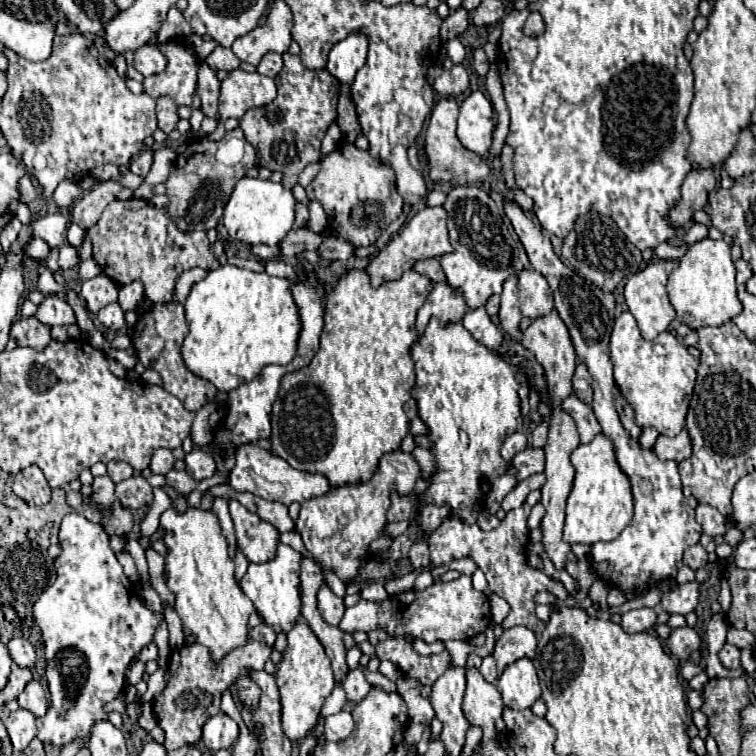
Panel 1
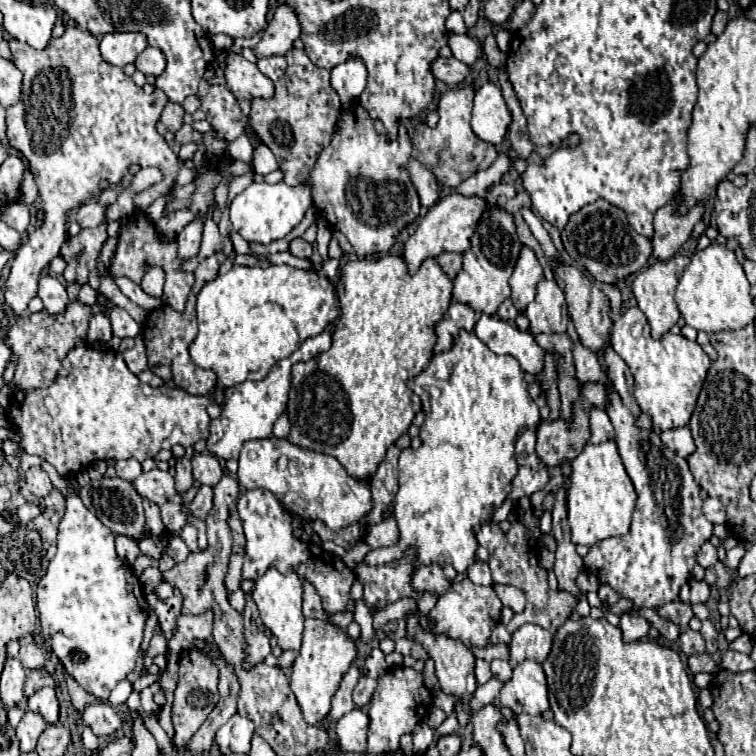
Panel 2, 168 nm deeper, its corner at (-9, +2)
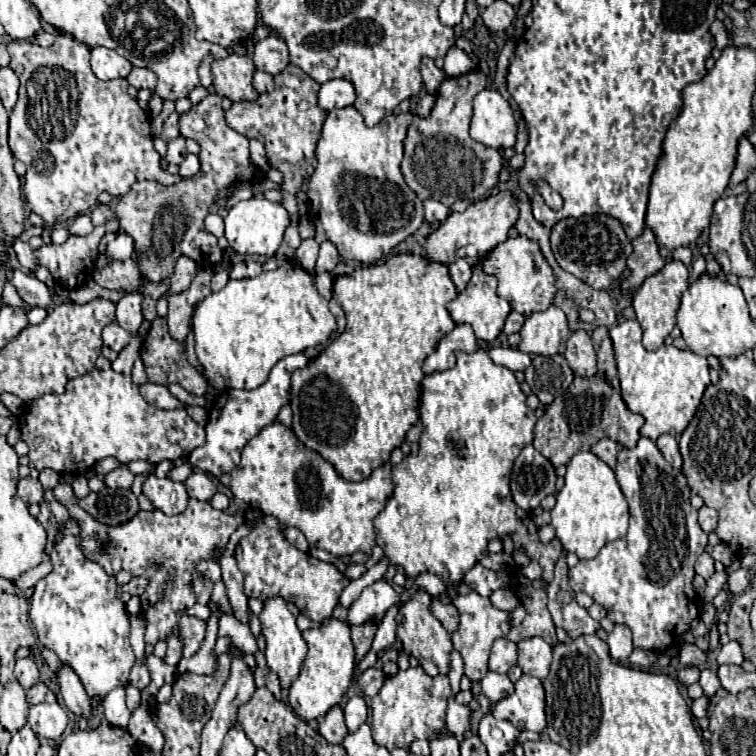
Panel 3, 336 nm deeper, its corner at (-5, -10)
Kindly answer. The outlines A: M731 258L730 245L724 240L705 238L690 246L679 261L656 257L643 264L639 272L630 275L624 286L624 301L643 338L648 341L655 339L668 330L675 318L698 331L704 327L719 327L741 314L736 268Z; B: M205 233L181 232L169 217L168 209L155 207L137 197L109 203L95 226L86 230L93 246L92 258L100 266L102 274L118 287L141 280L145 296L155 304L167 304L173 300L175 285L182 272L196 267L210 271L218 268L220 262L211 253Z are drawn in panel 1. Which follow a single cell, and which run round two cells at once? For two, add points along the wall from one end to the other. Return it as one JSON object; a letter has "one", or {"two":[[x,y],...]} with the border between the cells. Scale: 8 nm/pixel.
{"A":{"two":[[678,261],[677,267],[668,276],[665,284],[666,294],[676,317]]},"B":"one"}

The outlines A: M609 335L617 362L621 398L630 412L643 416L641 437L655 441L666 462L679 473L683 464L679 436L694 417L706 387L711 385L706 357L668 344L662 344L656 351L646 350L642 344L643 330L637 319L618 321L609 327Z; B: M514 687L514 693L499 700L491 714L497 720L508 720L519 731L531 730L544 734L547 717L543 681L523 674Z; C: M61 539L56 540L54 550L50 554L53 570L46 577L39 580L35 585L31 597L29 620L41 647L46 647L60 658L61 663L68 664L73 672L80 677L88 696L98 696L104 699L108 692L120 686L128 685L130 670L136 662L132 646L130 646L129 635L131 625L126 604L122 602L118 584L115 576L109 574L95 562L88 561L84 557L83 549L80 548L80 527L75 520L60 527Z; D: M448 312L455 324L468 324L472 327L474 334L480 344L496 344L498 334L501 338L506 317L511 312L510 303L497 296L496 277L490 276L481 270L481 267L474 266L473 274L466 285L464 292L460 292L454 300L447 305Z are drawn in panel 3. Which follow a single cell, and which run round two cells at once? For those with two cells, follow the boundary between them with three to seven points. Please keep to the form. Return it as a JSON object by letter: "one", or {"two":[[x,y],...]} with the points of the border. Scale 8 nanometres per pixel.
{"A":{"two":[[678,439],[665,432],[657,438],[657,441]]},"B":"one","C":"one","D":"one"}

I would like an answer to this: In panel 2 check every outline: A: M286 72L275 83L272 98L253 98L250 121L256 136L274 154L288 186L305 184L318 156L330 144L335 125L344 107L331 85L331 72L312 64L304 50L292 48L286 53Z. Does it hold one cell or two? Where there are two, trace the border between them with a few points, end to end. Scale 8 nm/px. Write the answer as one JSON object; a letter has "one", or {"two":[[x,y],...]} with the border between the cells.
{"A":"one"}

